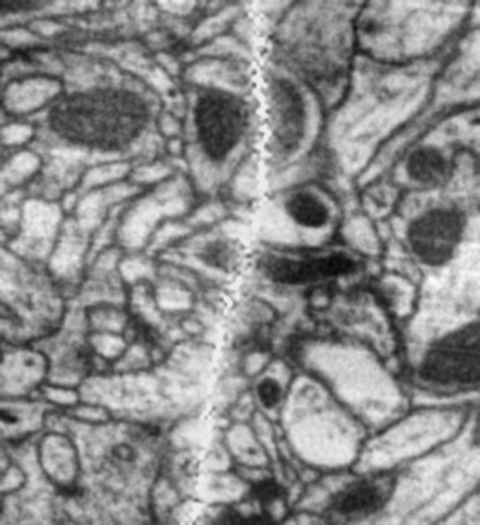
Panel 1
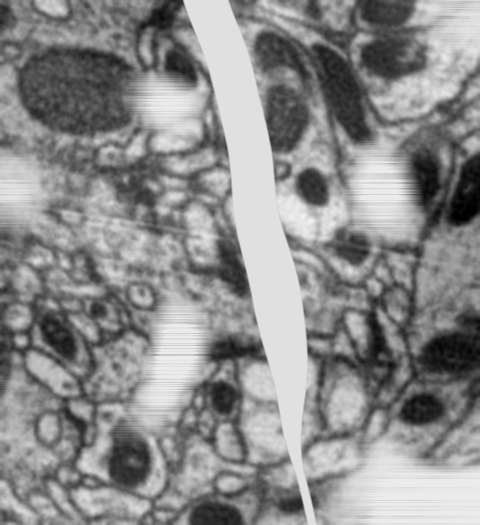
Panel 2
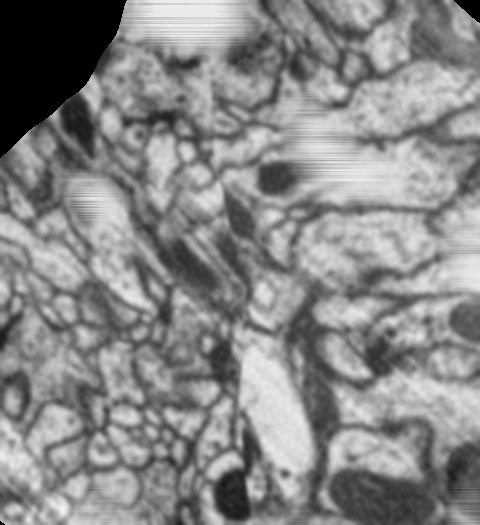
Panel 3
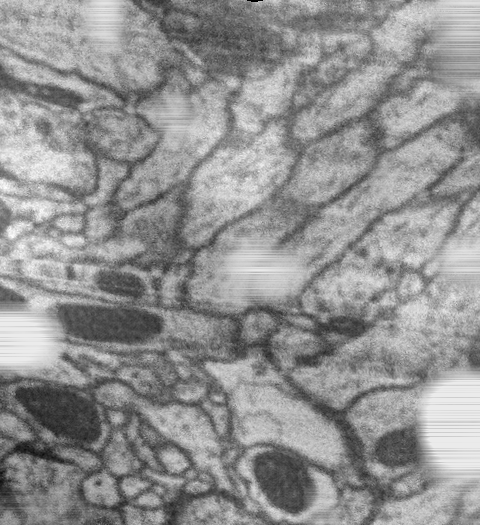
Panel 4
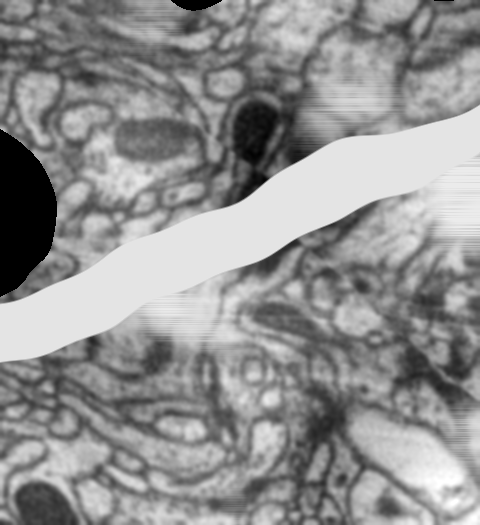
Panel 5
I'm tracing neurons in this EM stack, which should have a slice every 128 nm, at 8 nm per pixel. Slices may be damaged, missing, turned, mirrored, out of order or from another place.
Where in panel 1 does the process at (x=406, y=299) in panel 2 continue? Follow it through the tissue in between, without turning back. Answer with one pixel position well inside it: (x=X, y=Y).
(x=402, y=297)

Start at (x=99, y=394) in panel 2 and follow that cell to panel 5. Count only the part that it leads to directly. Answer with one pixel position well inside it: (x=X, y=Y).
(x=237, y=487)

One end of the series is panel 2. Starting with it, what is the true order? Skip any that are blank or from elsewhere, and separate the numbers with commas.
2, 1, 5, 3, 4

